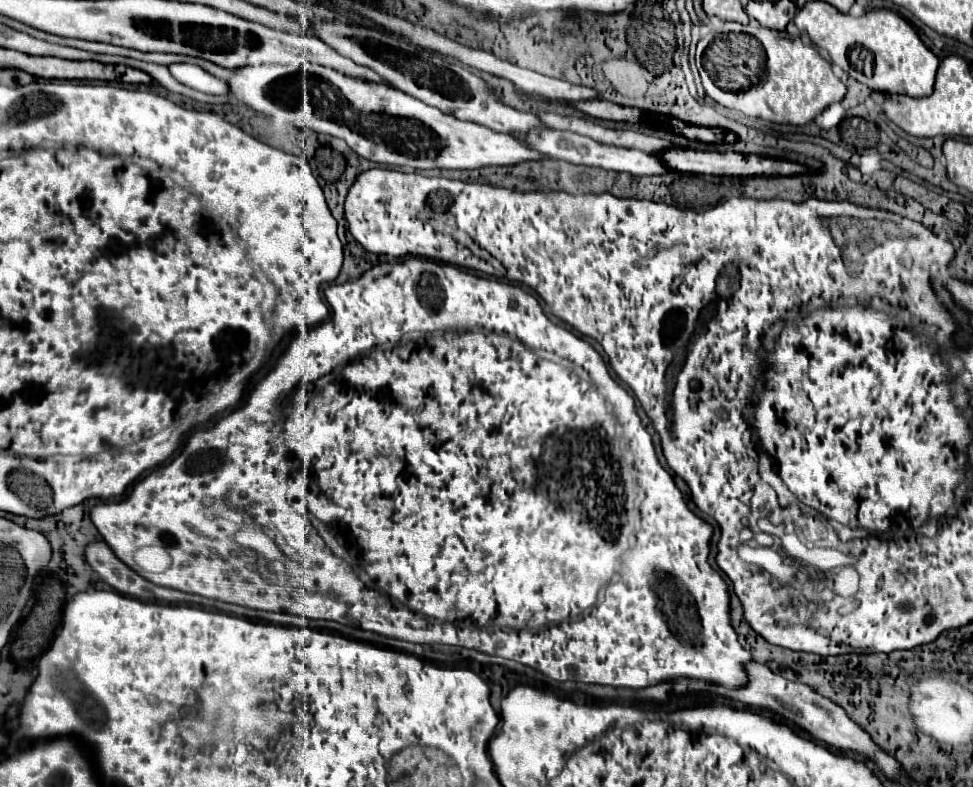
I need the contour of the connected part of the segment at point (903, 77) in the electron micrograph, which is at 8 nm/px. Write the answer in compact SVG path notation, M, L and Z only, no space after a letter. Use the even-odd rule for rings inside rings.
M808 2L794 18L796 28L812 40L820 50L828 52L830 60L852 76L866 84L870 90L908 96L930 96L934 88L934 76L938 70L938 58L922 44L910 24L906 24L892 10L872 10L864 16L850 16L838 12L826 2Z

